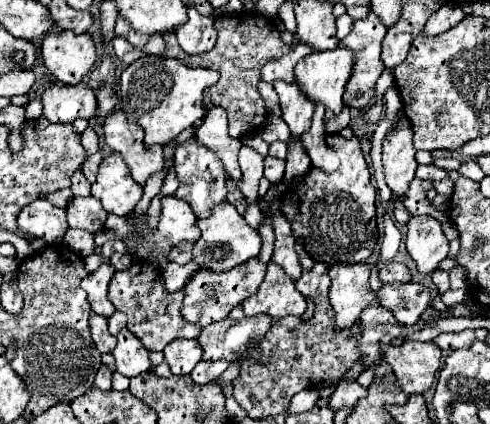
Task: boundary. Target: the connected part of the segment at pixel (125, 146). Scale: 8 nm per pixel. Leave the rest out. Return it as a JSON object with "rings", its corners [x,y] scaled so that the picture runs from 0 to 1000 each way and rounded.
{"rings":[[[231,262],[210,295],[214,337],[251,370],[267,417],[296,436],[296,427],[333,399],[333,347],[300,347],[292,337],[292,300],[259,285],[251,262]]]}

